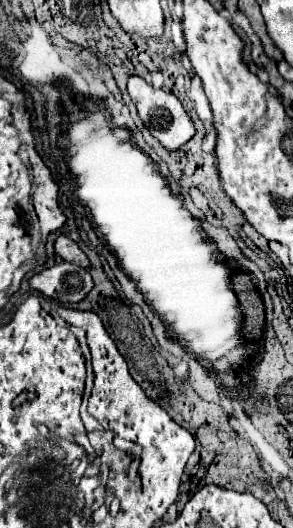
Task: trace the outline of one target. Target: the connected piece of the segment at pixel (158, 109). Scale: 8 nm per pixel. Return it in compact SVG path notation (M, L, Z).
M130 77L128 79L128 93L130 93L130 99L136 103L136 109L138 109L138 115L142 117L146 129L168 149L168 151L178 151L182 145L186 145L196 129L194 129L194 123L190 119L190 115L184 111L182 103L176 99L176 95L172 93L166 93L162 89L154 89L152 85L148 85L142 77Z

